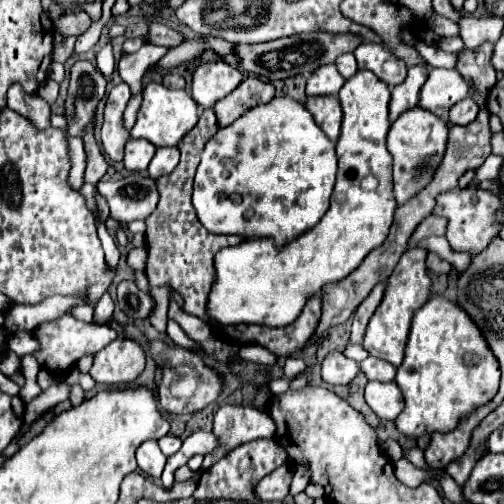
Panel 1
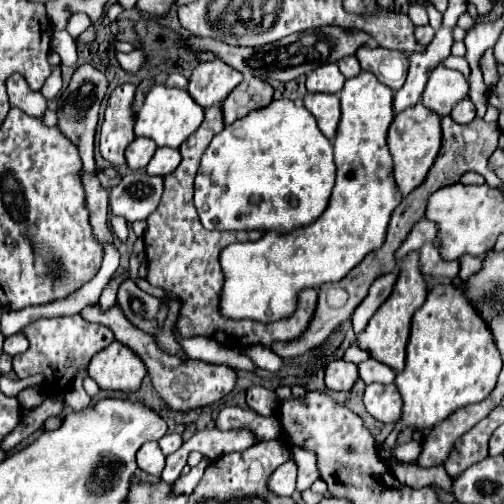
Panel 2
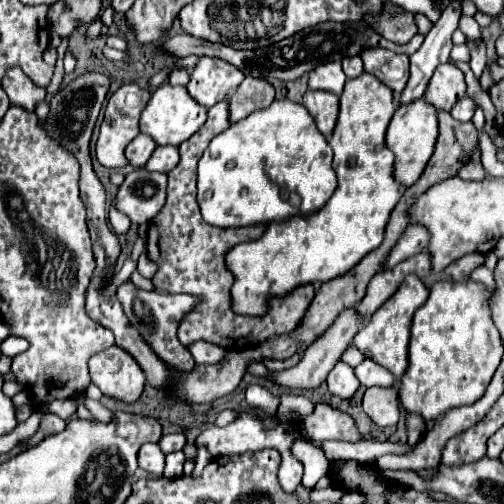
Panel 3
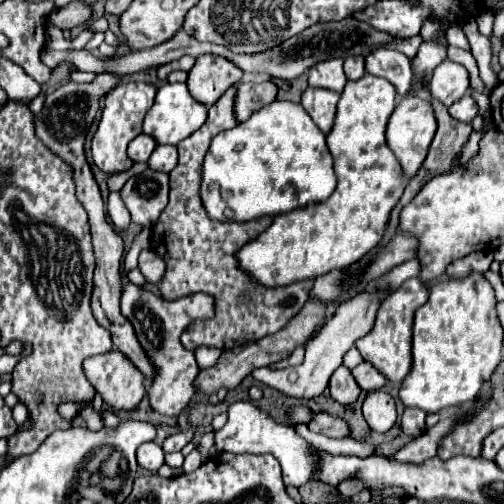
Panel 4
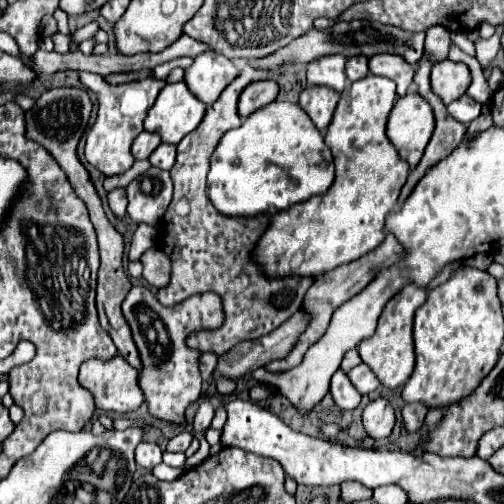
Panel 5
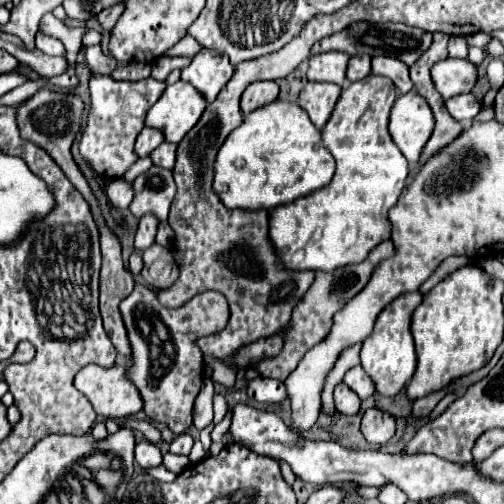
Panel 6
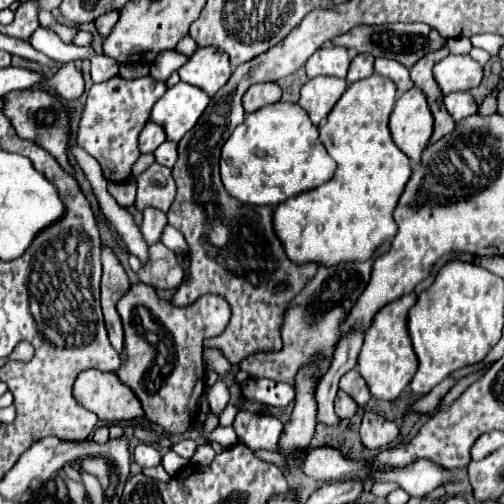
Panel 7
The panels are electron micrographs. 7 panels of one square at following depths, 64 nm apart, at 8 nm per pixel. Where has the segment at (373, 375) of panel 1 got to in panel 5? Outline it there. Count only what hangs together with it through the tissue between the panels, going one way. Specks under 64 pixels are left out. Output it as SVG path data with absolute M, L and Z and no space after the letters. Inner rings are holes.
M358 364L356 368L352 368L348 372L348 378L360 394L370 394L380 386L380 382L372 376L372 370L366 364Z

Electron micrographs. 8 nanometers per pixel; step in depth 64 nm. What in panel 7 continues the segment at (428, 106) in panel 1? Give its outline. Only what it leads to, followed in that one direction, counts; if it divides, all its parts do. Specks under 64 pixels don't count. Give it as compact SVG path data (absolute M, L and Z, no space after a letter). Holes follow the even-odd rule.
M448 54L434 68L434 78L440 84L442 94L472 90L480 84L482 76L484 76L484 68L470 56Z

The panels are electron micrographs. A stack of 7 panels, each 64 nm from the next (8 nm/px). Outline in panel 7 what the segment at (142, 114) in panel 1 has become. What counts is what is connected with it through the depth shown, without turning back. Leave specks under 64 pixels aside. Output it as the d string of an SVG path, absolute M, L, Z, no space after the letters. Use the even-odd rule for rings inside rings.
M178 82L156 102L150 120L166 130L168 140L178 142L198 122L208 102L210 98L204 90L186 82Z

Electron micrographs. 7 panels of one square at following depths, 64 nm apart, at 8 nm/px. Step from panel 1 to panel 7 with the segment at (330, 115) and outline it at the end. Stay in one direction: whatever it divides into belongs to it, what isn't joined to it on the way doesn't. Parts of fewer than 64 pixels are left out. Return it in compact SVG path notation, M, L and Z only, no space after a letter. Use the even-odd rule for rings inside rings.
M316 76L302 86L298 104L308 112L314 124L320 124L328 116L328 112L334 108L338 98L344 94L346 86L348 84L344 78Z

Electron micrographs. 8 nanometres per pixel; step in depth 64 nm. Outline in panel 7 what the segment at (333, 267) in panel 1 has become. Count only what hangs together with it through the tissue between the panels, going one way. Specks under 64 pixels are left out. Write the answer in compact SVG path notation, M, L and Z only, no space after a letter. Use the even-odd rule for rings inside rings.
M372 74L346 88L342 98L318 126L320 140L336 160L334 176L314 190L292 196L276 206L276 234L284 240L288 258L302 262L340 264L368 260L374 250L396 236L392 212L410 178L408 156L392 142L388 118L396 102L392 80Z

